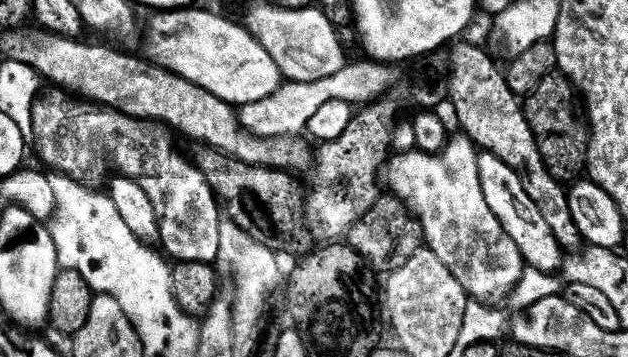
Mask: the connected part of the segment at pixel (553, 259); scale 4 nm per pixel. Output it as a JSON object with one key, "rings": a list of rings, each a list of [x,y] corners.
{"rings":[[[487,153],[479,156],[478,169],[484,199],[500,221],[501,227],[505,229],[505,233],[512,238],[517,249],[520,250],[523,262],[529,268],[531,266],[544,275],[556,272],[561,261],[564,261],[564,254],[538,210],[535,207],[528,207],[517,197],[513,189],[517,180],[515,172],[495,156]]]}

